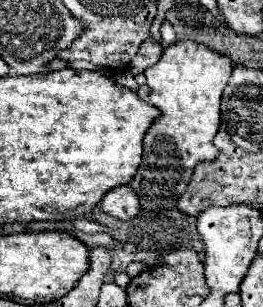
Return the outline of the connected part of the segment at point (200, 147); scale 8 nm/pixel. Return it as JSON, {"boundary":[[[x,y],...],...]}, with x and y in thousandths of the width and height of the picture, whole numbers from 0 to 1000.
{"boundary":[[[669,134],[639,147],[608,199],[548,231],[570,283],[563,329],[616,368],[548,446],[540,531],[494,596],[548,687],[669,681],[738,544],[829,511],[829,485],[806,459],[837,414],[837,322],[875,238],[882,205],[867,186],[738,134]]]}

